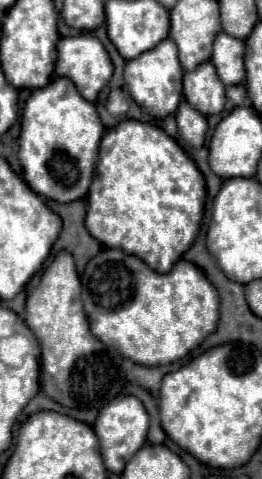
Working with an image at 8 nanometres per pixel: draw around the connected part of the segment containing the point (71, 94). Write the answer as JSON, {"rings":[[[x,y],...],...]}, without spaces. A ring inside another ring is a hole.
{"rings":[[[55,77],[47,87],[35,89],[25,103],[23,117],[21,117],[21,133],[19,133],[19,165],[23,167],[23,179],[27,181],[27,185],[37,195],[57,203],[71,203],[87,197],[91,177],[97,165],[99,141],[103,137],[103,129],[105,127],[93,103],[83,99],[69,79]]]}

